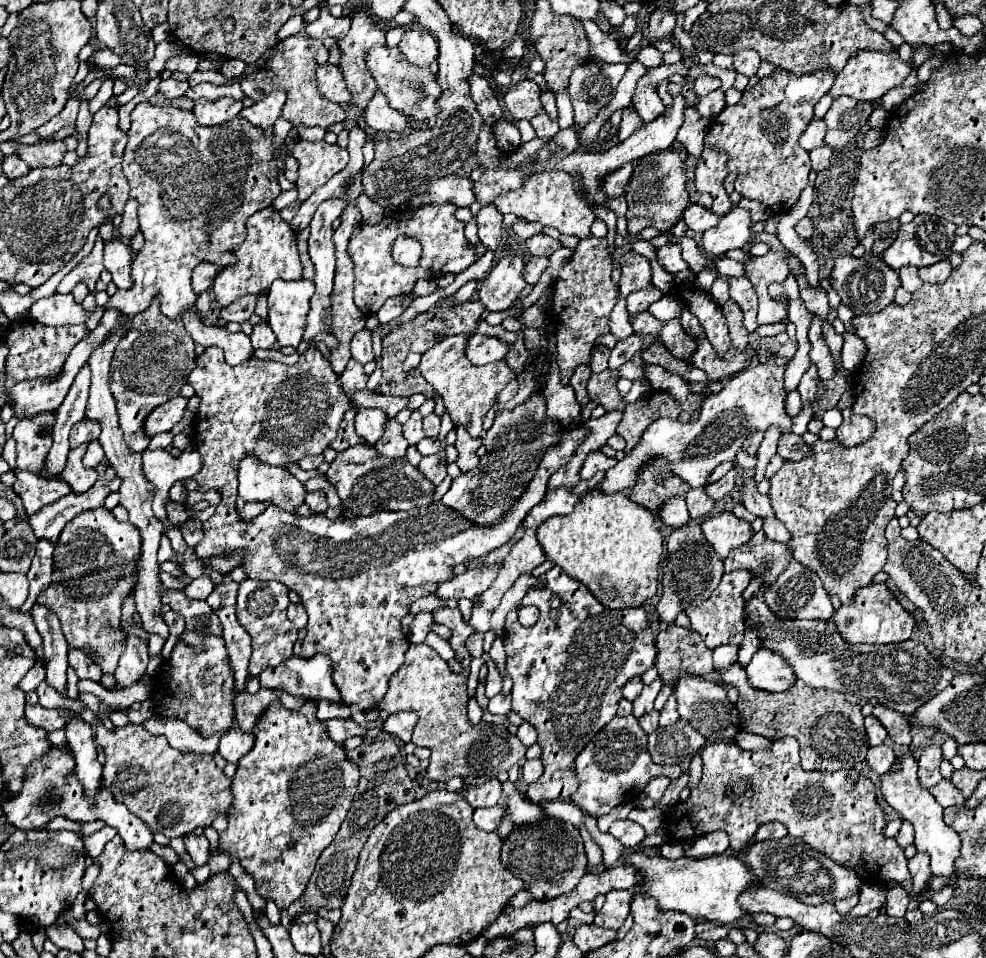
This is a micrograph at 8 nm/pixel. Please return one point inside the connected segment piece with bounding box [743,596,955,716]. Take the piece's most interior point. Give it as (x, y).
(903, 676)

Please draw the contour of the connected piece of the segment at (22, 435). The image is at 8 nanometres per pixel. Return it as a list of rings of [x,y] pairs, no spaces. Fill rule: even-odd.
[[[39,412],[33,418],[23,418],[17,422],[13,430],[13,438],[17,442],[17,468],[27,472],[37,472],[43,468],[43,460],[49,452],[49,444],[53,442],[53,420],[57,420],[53,412]],[[41,428],[51,428],[49,432],[41,432]]]

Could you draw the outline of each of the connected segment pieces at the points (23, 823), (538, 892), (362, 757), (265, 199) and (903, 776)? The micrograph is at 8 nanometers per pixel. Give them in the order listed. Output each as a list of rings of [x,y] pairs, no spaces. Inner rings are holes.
[[[53,746],[53,752],[49,756],[33,760],[29,764],[29,768],[25,770],[21,794],[9,796],[7,802],[3,804],[3,812],[7,814],[9,822],[21,830],[35,830],[35,828],[41,828],[45,822],[49,822],[55,816],[65,816],[75,822],[105,820],[109,826],[115,826],[119,830],[119,836],[123,838],[123,842],[129,850],[151,848],[153,834],[149,832],[145,822],[139,820],[137,816],[133,816],[125,804],[115,802],[107,790],[101,788],[101,794],[93,802],[85,800],[83,788],[73,776],[73,766],[75,766],[75,760],[73,760],[69,746],[63,746],[63,748]]]
[[[547,818],[539,824],[515,828],[503,842],[501,862],[525,882],[525,888],[535,900],[551,900],[561,894],[569,894],[579,884],[581,876],[585,874],[587,858],[579,830],[563,820]]]
[[[393,738],[389,740],[381,740],[381,742],[367,742],[357,746],[355,750],[347,752],[347,760],[359,766],[361,778],[359,778],[359,786],[357,786],[357,794],[353,798],[351,810],[347,812],[347,818],[341,824],[341,830],[337,834],[337,838],[323,850],[323,854],[317,860],[317,868],[307,884],[305,894],[301,896],[301,900],[293,902],[287,912],[291,916],[291,920],[297,920],[297,916],[309,912],[309,910],[335,910],[341,908],[343,898],[347,894],[349,882],[351,882],[351,874],[355,872],[357,866],[357,858],[359,852],[363,848],[363,844],[369,838],[369,832],[397,806],[405,804],[405,802],[413,802],[415,800],[415,792],[413,792],[413,782],[405,770],[405,754],[401,752],[401,748],[395,744]]]
[[[141,102],[131,112],[131,128],[127,132],[129,142],[123,156],[123,174],[129,182],[131,196],[139,202],[139,224],[145,236],[145,244],[141,252],[133,260],[133,288],[117,290],[107,308],[119,308],[127,316],[135,316],[151,306],[153,300],[159,300],[161,312],[175,320],[181,318],[187,334],[201,346],[219,346],[225,352],[225,360],[231,366],[241,364],[249,356],[253,356],[251,340],[243,332],[231,334],[225,328],[209,328],[191,308],[197,302],[197,294],[191,288],[191,272],[197,264],[203,262],[203,254],[195,254],[197,250],[233,250],[233,246],[245,240],[245,220],[267,208],[279,196],[277,182],[277,166],[271,148],[273,130],[259,130],[251,126],[247,120],[235,116],[233,120],[203,128],[197,124],[193,112],[179,110],[175,106],[151,106],[149,102]]]
[[[903,754],[901,756],[901,768],[889,770],[887,774],[881,776],[881,788],[883,788],[883,796],[889,802],[889,806],[893,806],[907,822],[913,824],[915,848],[917,848],[917,852],[923,852],[931,858],[933,876],[953,880],[955,878],[955,860],[959,856],[961,842],[959,842],[957,832],[943,822],[943,806],[933,798],[933,794],[929,790],[919,786],[917,760],[911,754]]]

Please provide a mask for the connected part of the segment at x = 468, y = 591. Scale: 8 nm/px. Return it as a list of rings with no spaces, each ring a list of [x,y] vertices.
[[[503,564],[473,566],[465,574],[455,576],[453,580],[439,584],[439,588],[437,588],[435,594],[439,598],[455,598],[455,600],[469,598],[471,600],[473,596],[485,592],[493,584],[493,580],[495,580],[495,576],[497,576],[497,572],[501,568],[503,568]]]

